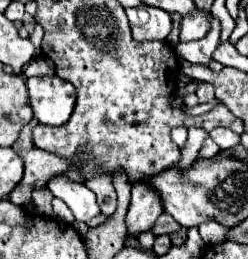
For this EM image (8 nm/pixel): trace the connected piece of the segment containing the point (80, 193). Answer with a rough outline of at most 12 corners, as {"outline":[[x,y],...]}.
{"outline":[[64,175],[46,187],[70,207],[76,221],[100,215],[96,195]]}

